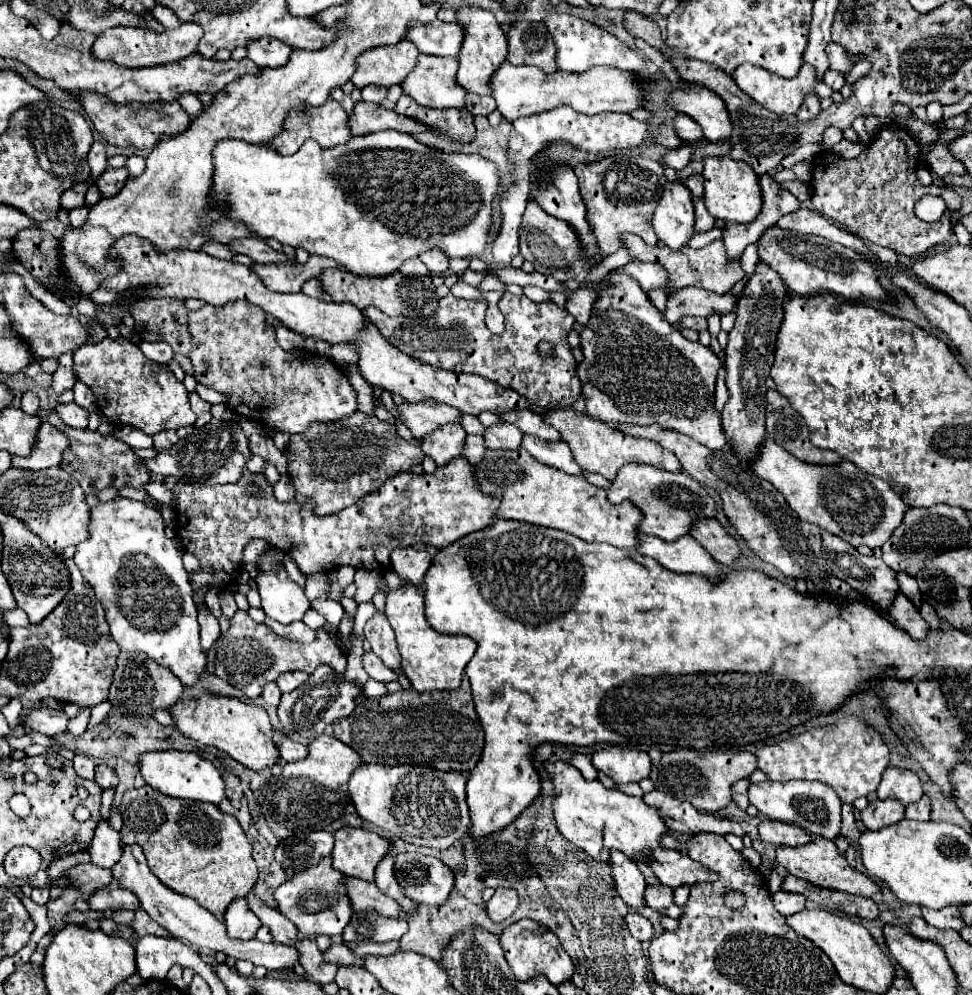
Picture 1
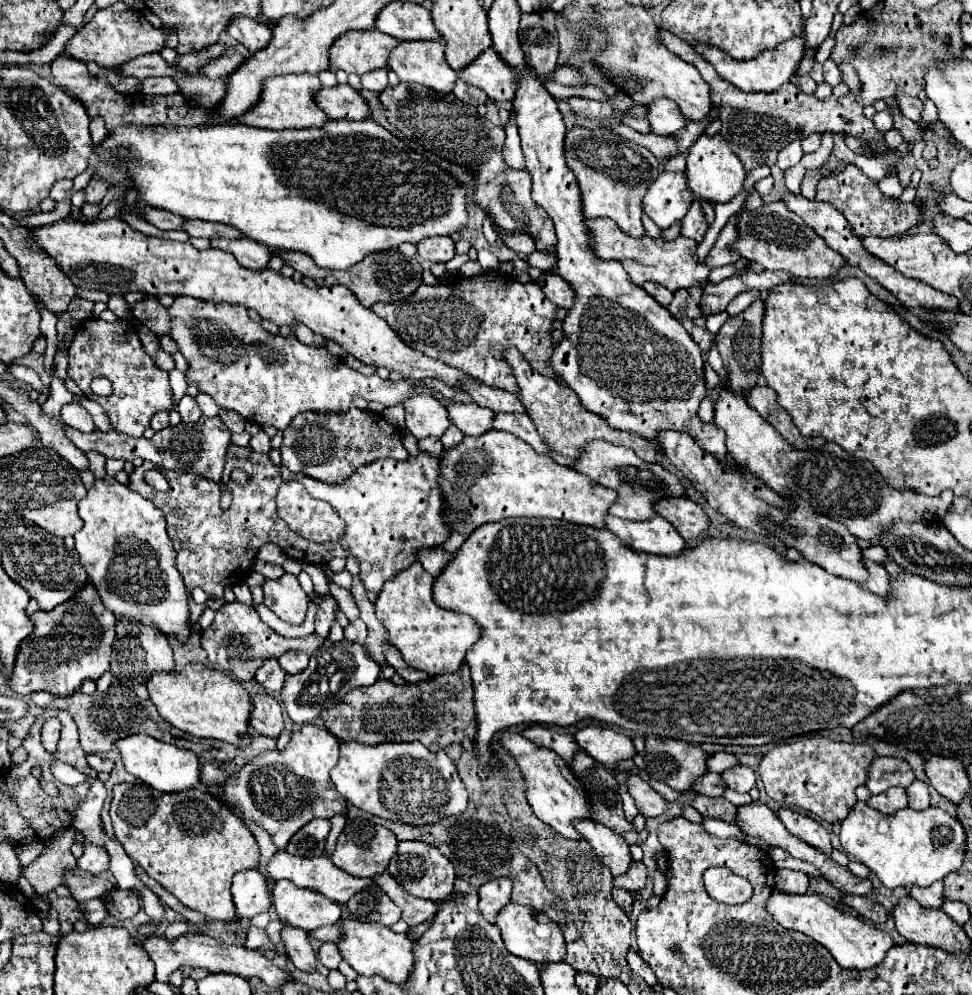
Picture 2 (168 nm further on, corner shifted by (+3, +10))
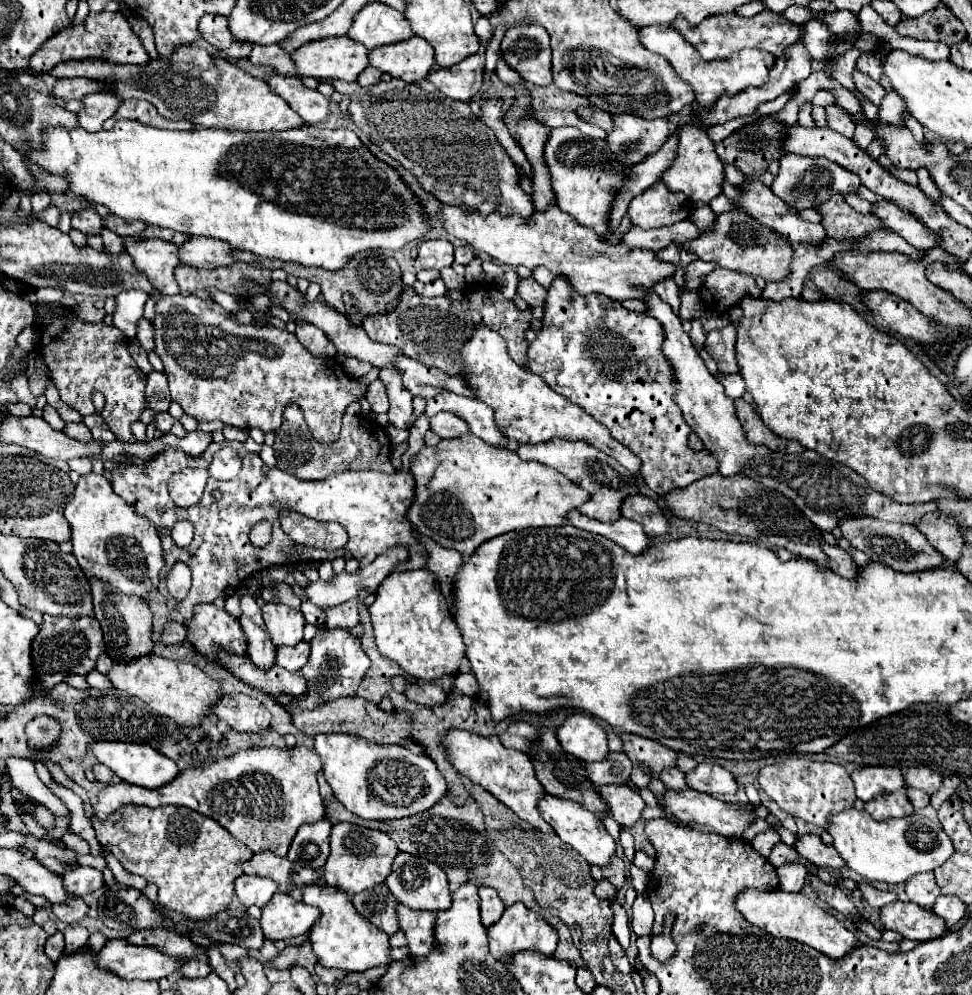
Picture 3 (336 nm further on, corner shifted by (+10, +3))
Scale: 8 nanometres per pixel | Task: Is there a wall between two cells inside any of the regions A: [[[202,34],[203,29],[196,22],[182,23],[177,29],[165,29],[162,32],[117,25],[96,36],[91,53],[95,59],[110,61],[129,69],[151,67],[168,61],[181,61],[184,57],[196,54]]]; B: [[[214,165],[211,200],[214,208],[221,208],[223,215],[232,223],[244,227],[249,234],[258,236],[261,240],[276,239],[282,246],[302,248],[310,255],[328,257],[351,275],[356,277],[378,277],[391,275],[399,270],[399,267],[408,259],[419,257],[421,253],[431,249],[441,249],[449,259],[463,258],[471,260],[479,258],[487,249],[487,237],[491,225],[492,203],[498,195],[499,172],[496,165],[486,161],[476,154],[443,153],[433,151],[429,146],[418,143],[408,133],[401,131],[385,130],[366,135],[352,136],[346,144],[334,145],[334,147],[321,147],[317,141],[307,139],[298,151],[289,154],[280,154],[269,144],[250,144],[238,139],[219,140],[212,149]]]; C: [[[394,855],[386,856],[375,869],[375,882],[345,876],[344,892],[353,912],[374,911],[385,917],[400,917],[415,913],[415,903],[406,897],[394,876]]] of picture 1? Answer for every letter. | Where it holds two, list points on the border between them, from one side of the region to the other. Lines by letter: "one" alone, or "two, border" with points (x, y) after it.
A: one
B: one
C: two, border (375, 882), (385, 894), (398, 903), (405, 915)

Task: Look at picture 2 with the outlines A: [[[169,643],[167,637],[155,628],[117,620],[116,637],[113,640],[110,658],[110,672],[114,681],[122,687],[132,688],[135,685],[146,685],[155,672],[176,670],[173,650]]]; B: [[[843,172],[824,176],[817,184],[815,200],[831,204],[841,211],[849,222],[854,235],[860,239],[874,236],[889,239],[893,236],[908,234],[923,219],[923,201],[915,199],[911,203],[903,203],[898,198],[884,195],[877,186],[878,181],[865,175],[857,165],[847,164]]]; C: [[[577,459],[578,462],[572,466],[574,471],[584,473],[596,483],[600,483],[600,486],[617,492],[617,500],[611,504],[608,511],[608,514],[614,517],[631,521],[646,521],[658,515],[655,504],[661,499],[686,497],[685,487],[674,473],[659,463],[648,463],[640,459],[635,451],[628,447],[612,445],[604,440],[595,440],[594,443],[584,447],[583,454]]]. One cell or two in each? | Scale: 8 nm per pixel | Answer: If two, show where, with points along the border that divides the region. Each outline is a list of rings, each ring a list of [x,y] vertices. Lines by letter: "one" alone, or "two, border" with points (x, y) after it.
A: one
B: one
C: one

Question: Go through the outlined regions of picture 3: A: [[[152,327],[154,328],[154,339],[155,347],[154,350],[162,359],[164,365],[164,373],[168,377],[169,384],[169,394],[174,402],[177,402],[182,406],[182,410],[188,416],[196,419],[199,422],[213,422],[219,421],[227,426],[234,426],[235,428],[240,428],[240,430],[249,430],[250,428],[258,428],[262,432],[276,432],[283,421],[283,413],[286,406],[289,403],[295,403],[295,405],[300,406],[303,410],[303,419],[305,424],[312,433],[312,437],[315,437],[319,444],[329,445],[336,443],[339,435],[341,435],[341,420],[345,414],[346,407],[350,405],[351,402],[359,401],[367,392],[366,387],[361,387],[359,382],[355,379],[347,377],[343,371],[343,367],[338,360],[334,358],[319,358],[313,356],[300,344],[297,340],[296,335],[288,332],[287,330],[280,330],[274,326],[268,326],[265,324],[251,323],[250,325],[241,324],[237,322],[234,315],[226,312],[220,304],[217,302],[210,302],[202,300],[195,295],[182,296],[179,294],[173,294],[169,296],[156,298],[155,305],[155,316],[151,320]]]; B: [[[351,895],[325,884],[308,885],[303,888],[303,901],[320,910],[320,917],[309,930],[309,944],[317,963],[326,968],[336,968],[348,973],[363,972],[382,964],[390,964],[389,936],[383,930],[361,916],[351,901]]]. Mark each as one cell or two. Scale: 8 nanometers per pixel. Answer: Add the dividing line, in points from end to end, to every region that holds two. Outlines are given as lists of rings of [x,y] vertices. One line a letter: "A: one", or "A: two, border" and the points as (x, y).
A: one
B: one

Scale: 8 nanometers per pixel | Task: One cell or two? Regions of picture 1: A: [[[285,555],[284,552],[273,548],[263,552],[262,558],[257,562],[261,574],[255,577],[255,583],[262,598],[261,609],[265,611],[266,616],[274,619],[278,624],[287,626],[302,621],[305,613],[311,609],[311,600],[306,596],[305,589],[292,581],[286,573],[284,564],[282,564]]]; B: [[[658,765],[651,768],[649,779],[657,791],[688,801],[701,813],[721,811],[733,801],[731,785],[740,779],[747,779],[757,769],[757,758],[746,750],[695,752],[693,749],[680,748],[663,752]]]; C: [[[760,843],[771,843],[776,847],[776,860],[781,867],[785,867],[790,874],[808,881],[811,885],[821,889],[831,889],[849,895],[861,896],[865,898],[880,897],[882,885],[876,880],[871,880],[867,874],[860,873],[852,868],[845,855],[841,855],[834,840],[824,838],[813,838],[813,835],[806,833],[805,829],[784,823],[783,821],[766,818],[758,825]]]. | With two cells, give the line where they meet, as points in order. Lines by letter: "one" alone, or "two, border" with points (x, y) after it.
A: one
B: one
C: two, border (813, 839), (806, 844), (797, 846), (786, 844), (778, 844), (776, 846)

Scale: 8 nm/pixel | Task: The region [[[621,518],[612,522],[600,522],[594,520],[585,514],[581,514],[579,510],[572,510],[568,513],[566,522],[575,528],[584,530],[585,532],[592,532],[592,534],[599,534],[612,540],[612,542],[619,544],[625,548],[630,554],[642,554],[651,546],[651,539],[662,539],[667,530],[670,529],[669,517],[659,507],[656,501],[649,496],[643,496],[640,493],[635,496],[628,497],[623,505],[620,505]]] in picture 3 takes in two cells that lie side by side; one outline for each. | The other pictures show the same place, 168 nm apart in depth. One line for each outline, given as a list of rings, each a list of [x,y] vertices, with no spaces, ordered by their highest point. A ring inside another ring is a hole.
[[[640,493],[628,497],[623,505],[620,505],[620,515],[641,524],[649,539],[662,539],[670,529],[668,515],[665,515],[652,497]]]
[[[575,509],[568,513],[566,522],[585,532],[604,536],[625,548],[630,554],[642,554],[651,546],[651,539],[644,532],[644,527],[624,517],[612,522],[600,522]]]

